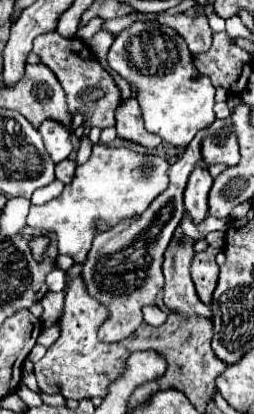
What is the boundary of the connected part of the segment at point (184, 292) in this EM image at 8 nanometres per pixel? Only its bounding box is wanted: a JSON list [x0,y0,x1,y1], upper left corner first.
[163,227,211,317]

